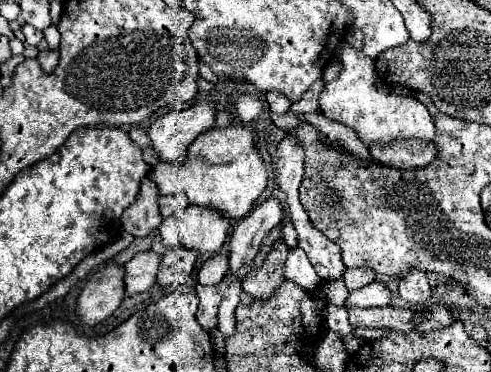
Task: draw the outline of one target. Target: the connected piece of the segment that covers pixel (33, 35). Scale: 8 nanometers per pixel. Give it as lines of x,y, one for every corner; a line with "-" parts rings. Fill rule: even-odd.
25,24
21,30
23,30
23,34
25,34
27,44
31,44
31,46
37,46
37,44
43,40
43,32
35,30
31,24

